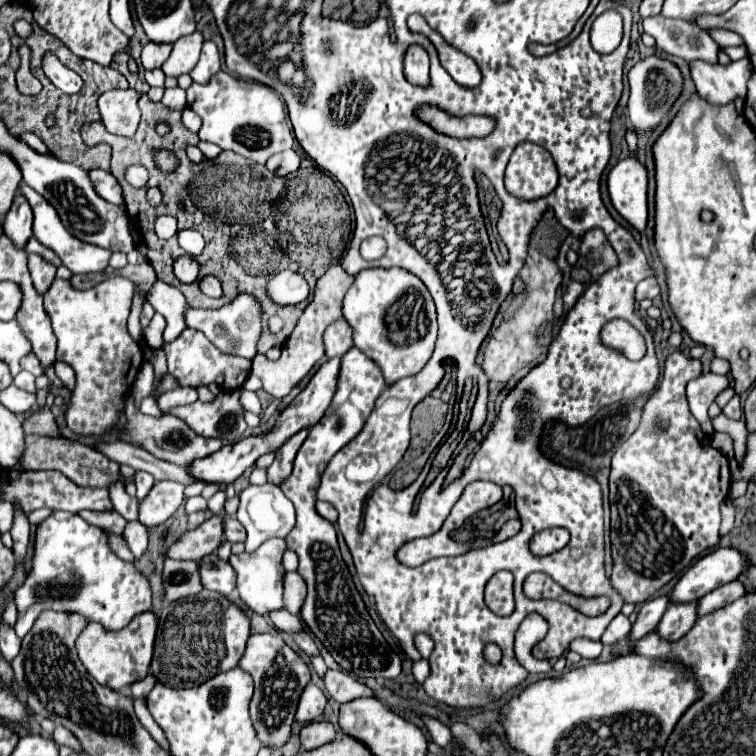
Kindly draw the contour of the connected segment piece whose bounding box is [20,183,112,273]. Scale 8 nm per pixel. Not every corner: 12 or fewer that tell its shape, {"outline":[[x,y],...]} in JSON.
{"outline":[[32,187],[20,193],[34,211],[34,237],[72,271],[106,269],[112,255],[80,243]]}

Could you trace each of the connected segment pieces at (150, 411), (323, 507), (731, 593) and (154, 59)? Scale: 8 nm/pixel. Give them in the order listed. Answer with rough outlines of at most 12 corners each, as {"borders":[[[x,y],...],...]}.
{"borders":[[[152,397],[142,399],[140,411],[152,417],[160,417],[158,409]],[[318,501],[316,509],[324,519],[336,523],[338,511],[332,503]],[[740,581],[726,583],[698,601],[698,617],[744,595]],[[146,43],[142,49],[144,69],[162,67],[170,55],[170,43]]]}

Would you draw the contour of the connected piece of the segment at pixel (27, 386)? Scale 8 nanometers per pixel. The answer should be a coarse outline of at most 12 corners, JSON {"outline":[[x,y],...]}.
{"outline":[[28,371],[14,377],[22,391],[36,393],[36,377]]}

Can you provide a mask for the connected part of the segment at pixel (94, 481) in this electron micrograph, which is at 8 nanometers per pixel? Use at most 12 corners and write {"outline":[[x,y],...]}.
{"outline":[[28,435],[24,469],[60,469],[82,487],[120,481],[120,465],[64,435]]}

